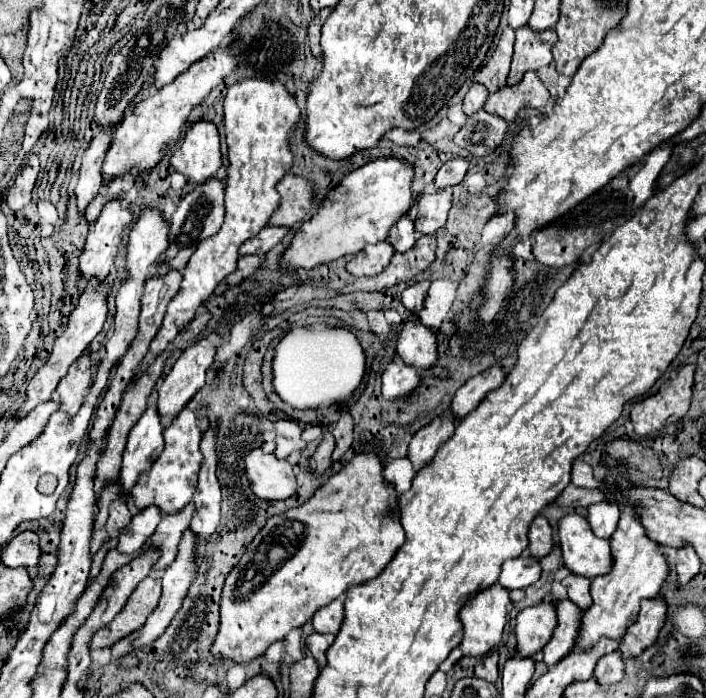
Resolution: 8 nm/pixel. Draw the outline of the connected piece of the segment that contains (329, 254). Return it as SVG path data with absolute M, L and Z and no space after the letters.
M377 158L347 174L341 184L329 192L321 210L311 220L301 224L289 250L283 254L283 264L289 270L313 268L347 254L357 254L367 244L385 240L389 228L401 216L405 216L405 212L413 204L413 196L409 190L411 178L411 164L399 158Z

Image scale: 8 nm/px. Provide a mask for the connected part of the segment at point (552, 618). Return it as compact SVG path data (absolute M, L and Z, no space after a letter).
M543 600L517 614L517 654L535 656L551 638L557 626L557 602Z

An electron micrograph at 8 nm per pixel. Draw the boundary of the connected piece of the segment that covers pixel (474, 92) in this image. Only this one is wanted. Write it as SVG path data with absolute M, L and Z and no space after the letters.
M473 84L473 86L469 88L465 100L463 100L463 112L465 112L467 116L469 116L469 114L475 114L477 110L483 108L487 96L489 96L489 90L487 90L485 86L481 86L481 84Z

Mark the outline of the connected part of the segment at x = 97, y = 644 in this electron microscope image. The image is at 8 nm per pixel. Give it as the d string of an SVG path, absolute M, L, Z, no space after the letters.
M151 576L141 580L139 586L129 596L125 608L113 618L113 622L97 630L97 634L91 640L91 648L111 648L121 638L139 630L145 624L147 616L157 608L159 598L161 598L161 582Z

